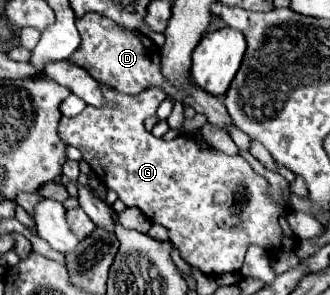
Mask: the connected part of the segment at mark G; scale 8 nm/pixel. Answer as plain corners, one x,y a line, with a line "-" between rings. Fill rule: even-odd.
99,82
99,86
101,86
101,92
103,92
103,96
105,96
105,104
103,104
101,108
85,106
85,110
83,110
81,114
77,114
77,116
73,116
73,118
61,118
59,128
57,128
57,130
59,130
59,138
61,138
67,146
75,146
75,148
81,152
83,160
87,160
87,162
91,164
95,176
97,176
109,190
115,190
117,196
121,198
121,202
123,202
125,206
135,206
135,208
139,208
153,224
165,226
167,232
169,232
171,244
179,250
181,258
183,258
187,264
191,264
193,268
197,268
197,270
203,272
203,274
217,276
217,274
225,274
225,272
239,272
241,266
243,266
243,258
245,258
245,252
247,252
249,244
259,244
261,248
269,248
269,250
273,250
273,252
283,252
283,250
293,250
293,248
295,248
295,236
293,236
293,232
291,232
291,228
289,228
289,224
287,224
287,216
289,216
287,206
279,206
279,204
273,204
273,202
271,202
271,198
269,198
269,194
267,194
267,180
263,180
263,176
255,174
253,168
249,166
249,162
245,162
243,156
227,156
227,154
223,154
223,152
209,150
205,144
197,142
193,136
181,136
181,138
175,138
175,140
171,140
171,142
165,142
165,140
155,138
151,132
145,130
145,119
148,115
154,115
160,103
167,97
167,94
163,92
163,88
145,88
143,92
131,96
131,94
123,94
123,92
119,92
119,90
113,90
111,86
101,84
101,82

